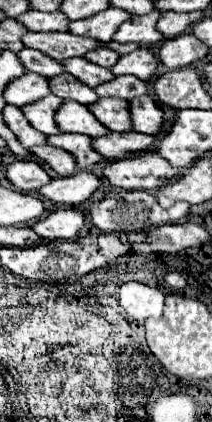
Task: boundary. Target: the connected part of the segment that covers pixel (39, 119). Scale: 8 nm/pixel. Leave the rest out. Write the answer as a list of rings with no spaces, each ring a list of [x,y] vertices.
[[[50,95],[50,97],[44,97],[40,101],[34,101],[30,105],[24,105],[22,111],[26,115],[26,119],[42,133],[50,135],[50,133],[60,133],[58,125],[54,125],[54,109],[58,109],[58,105],[62,103],[60,97],[56,95]]]

